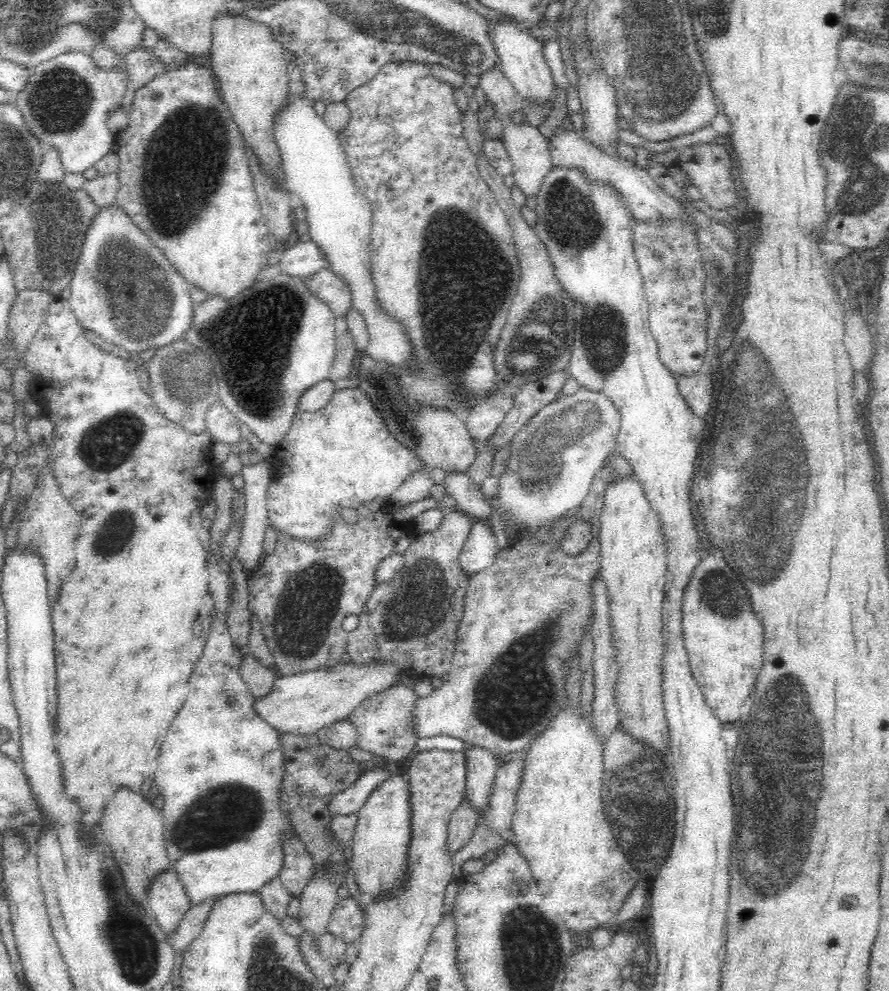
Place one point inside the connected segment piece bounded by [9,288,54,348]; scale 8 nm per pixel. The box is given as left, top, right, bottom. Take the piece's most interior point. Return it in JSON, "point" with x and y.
{"point":[26,314]}

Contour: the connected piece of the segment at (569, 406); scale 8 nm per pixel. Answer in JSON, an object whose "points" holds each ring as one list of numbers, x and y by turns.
{"points":[[580,387,574,394,560,395,555,401,544,405,529,420,527,428,513,437,506,472,498,477,499,488,493,500,497,501,500,511,507,510,511,513,511,518,506,520,505,525,509,530,508,538,512,540,535,536,540,542,546,542,554,522,563,520,563,515,578,507,588,494,604,460,616,450,620,427,621,414,612,399,595,389]]}

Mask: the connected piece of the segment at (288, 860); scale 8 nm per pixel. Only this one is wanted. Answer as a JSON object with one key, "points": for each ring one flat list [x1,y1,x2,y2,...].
{"points":[[296,837,287,844,286,856,278,878,286,887,288,896,300,896,316,874,315,866,304,843]]}

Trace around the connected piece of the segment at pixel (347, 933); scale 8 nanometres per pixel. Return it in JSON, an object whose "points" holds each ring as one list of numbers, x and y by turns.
{"points":[[351,896,338,899,327,929,346,944,357,944,365,927,364,912]]}

